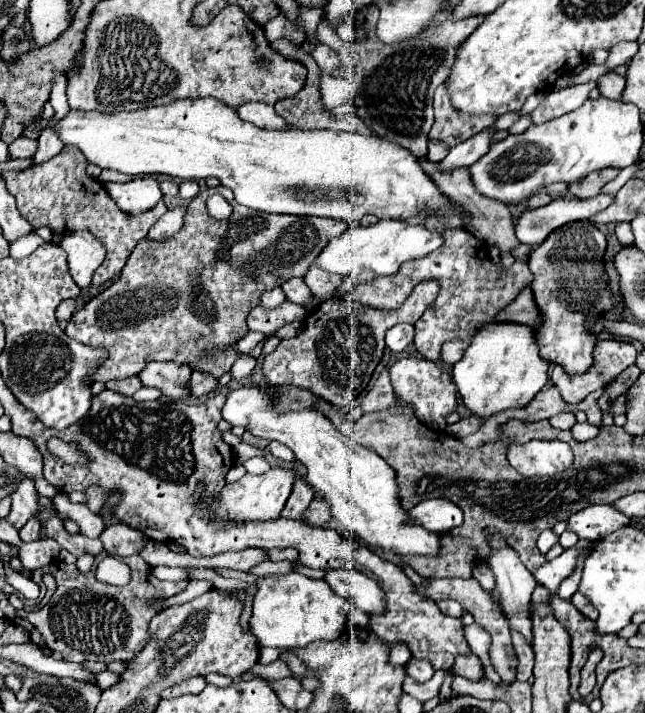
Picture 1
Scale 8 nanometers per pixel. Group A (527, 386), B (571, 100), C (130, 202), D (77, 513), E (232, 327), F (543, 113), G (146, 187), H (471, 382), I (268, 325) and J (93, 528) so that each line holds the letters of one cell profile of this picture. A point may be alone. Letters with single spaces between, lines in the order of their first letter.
A H
B F
C G
D J
E
I

